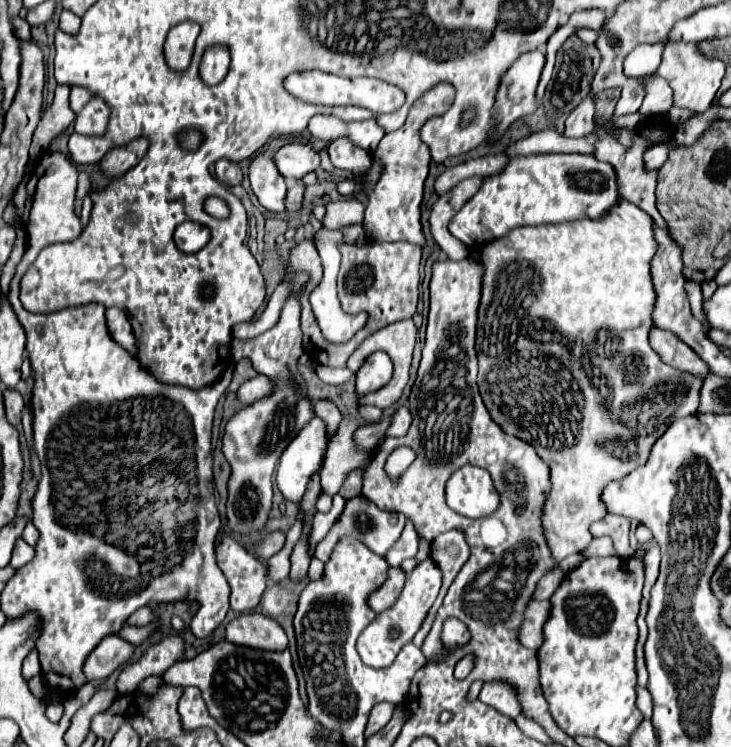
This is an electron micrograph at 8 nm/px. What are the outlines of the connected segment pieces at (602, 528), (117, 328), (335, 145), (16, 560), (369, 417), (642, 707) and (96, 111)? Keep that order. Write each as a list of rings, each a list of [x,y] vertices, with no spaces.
[[[608,514],[604,520],[594,522],[590,526],[590,533],[594,538],[610,536],[614,542],[616,554],[622,558],[634,556],[634,548],[628,542],[628,532],[630,532],[630,520],[626,516],[618,516],[618,514],[612,514],[612,516]]]
[[[108,308],[106,310],[106,322],[108,322],[110,336],[122,348],[126,348],[130,354],[134,354],[136,352],[136,338],[134,338],[134,332],[132,332],[132,326],[130,326],[126,314],[120,312],[120,308]]]
[[[348,138],[333,140],[328,148],[328,154],[332,164],[339,169],[348,170],[355,176],[362,177],[366,174],[366,168],[370,166],[370,154],[362,148],[358,148]]]
[[[16,540],[10,566],[12,566],[12,568],[22,568],[22,566],[28,564],[32,558],[34,558],[34,548],[28,546],[24,540]]]
[[[360,406],[358,412],[366,422],[378,422],[382,418],[382,410],[376,406]]]
[[[638,688],[638,700],[636,700],[636,704],[638,704],[638,710],[642,712],[642,716],[646,720],[650,720],[654,704],[652,704],[652,696],[650,696],[650,692],[646,688]]]
[[[94,98],[84,106],[74,122],[74,131],[80,134],[102,135],[108,126],[108,104]]]

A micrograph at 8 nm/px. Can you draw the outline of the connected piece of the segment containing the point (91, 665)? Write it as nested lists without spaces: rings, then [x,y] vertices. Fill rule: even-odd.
[[[120,636],[104,638],[86,658],[84,676],[88,682],[108,678],[114,670],[124,666],[134,654],[134,646]]]

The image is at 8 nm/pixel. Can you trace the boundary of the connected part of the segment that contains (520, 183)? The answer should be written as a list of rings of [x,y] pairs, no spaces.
[[[588,154],[514,156],[496,176],[484,178],[482,188],[452,218],[450,232],[470,250],[506,236],[518,226],[560,224],[582,218],[600,218],[620,202],[616,170]]]

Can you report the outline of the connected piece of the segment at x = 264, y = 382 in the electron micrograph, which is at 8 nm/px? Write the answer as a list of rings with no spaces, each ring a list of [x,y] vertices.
[[[256,376],[256,378],[244,382],[244,384],[238,388],[236,398],[238,398],[238,402],[242,402],[242,404],[250,404],[250,402],[266,396],[270,390],[272,390],[270,380],[268,380],[266,376]]]

